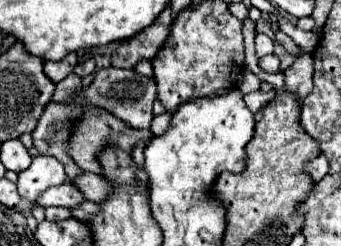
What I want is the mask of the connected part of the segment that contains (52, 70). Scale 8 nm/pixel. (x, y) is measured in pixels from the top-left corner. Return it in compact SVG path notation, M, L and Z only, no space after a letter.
M69 54L69 56L65 56L61 62L45 62L43 64L43 70L45 70L45 74L47 74L47 78L51 78L51 82L61 82L67 74L71 74L73 72L73 66L77 64L77 54Z

